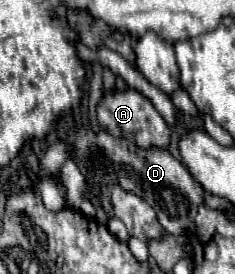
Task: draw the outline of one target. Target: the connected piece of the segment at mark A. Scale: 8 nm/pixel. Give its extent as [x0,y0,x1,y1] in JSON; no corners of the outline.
[98,88,170,150]

